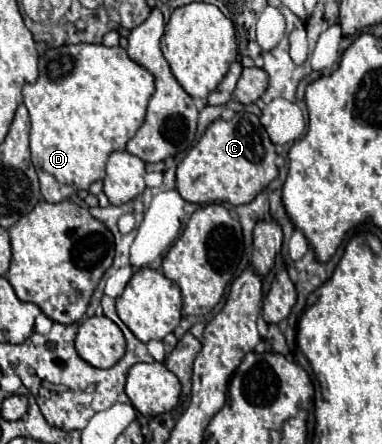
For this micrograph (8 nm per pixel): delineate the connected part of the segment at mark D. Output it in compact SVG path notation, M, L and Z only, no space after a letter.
M79 43L47 49L39 57L39 79L23 85L23 101L31 117L31 161L39 175L45 201L59 203L105 177L107 157L113 151L123 151L125 143L141 127L153 91L153 75L133 63L123 47Z

